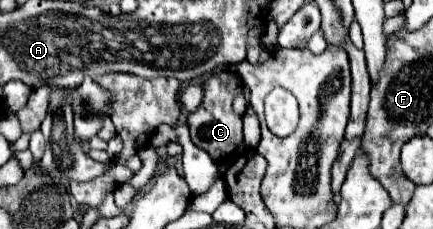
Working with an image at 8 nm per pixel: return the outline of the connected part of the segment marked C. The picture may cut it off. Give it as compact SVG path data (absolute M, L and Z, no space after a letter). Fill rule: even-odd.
M229 69L221 71L221 73L213 73L205 83L203 83L203 101L197 107L195 113L191 113L187 117L187 125L191 131L191 141L205 149L213 161L221 163L227 157L231 157L237 147L243 143L243 123L241 117L237 117L231 109L231 103L235 99L237 93L241 93L241 79L237 73L231 73Z

